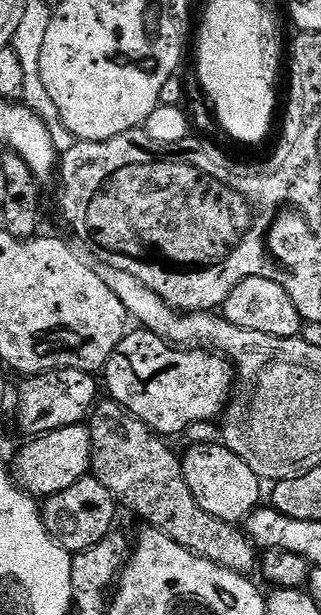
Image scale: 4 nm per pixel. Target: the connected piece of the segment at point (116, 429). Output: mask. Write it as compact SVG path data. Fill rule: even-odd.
M110 399L100 400L89 418L91 430L91 472L90 476L97 478L114 495L116 502L127 509L132 509L139 517L147 520L146 524L152 529L160 529L173 543L181 543L189 551L193 551L198 557L209 559L221 567L231 569L234 573L250 574L251 568L257 565L257 547L251 542L251 538L239 525L230 525L228 521L217 519L205 511L193 499L193 491L189 491L189 483L185 483L183 474L183 462L180 454L174 453L166 445L164 438L155 430L150 429L141 419L137 419L123 405Z

